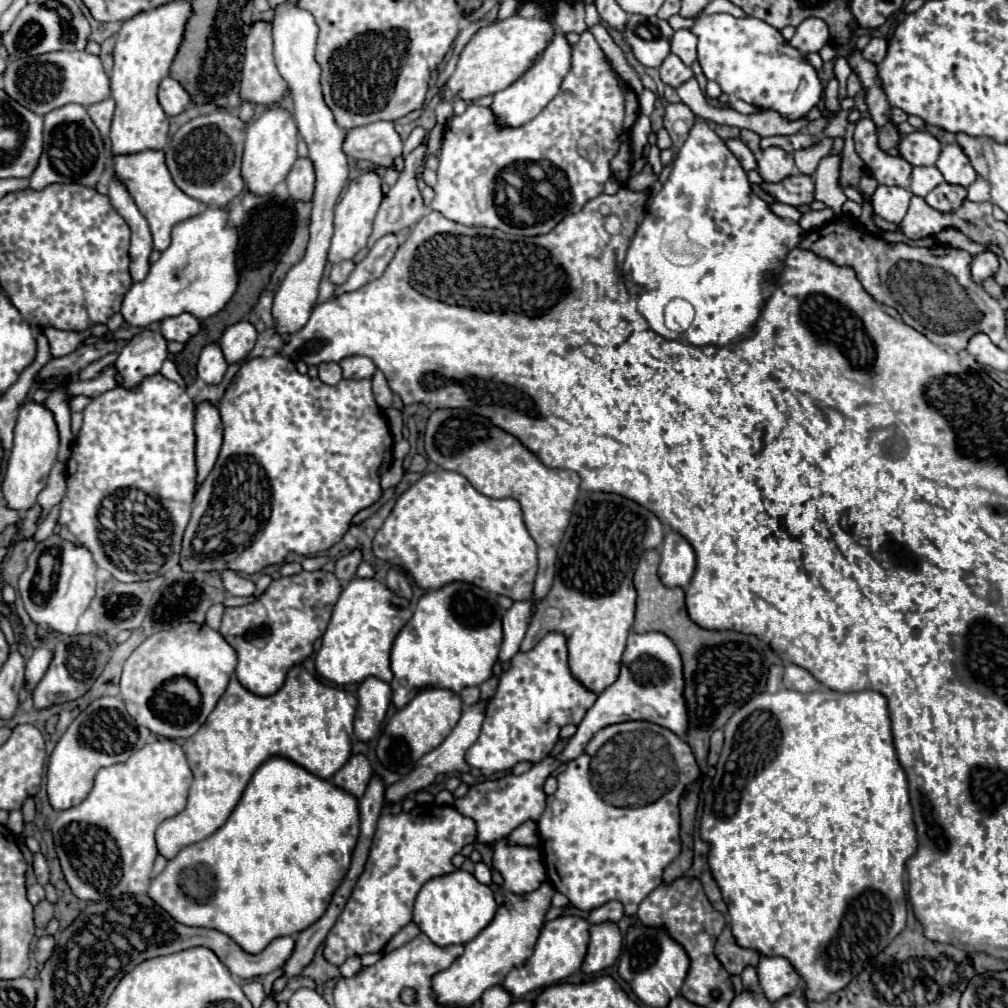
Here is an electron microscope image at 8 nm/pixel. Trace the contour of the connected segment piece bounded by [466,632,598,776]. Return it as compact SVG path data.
M548 632L532 650L518 652L510 662L512 668L502 672L498 690L488 702L480 738L466 752L466 762L484 776L510 772L514 764L524 760L538 764L548 758L558 742L560 728L578 724L598 698L570 672L566 636L560 632Z

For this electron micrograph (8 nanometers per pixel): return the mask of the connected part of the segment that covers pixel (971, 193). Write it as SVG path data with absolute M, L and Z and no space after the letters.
M978 176L968 188L967 199L973 202L984 202L990 200L990 198L990 182L986 182L986 178Z

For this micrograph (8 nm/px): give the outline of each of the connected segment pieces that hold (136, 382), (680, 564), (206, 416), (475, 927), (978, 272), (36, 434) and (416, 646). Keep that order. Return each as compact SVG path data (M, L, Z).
M150 330L140 332L120 350L120 356L114 364L118 386L126 390L138 390L146 378L160 372L166 358L168 350L164 336Z
M670 530L664 536L660 554L662 554L662 562L658 568L658 576L662 584L668 588L674 588L674 586L684 588L690 582L696 568L694 548L690 546L690 542L678 532Z
M202 402L196 408L194 432L196 432L196 470L198 470L196 484L202 486L206 474L210 474L210 470L214 468L214 462L222 446L222 424L218 408L214 408L208 402Z
M454 870L450 874L428 880L414 902L414 924L436 944L466 944L494 918L498 904L490 886L480 884L470 872Z
M984 250L976 256L972 256L970 272L972 272L974 282L978 282L978 284L982 284L986 278L994 278L998 272L998 256L990 250Z
M26 400L24 406L18 410L18 420L14 428L14 448L8 458L8 468L2 482L4 500L6 506L10 506L10 510L26 512L36 504L38 494L46 488L46 480L56 462L56 454L58 454L58 430L52 414L42 404Z
M452 582L438 590L426 592L418 600L414 616L400 630L392 646L390 666L392 666L394 678L390 682L390 688L392 688L392 704L396 706L396 710L406 706L406 702L414 698L418 690L424 690L430 686L446 688L458 694L466 686L480 686L482 682L486 682L492 674L492 666L498 660L498 652L502 646L502 614L504 614L504 608L500 608L496 596L474 584Z

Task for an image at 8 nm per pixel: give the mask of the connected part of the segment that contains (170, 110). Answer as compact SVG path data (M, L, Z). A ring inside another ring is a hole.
M170 76L160 82L158 100L160 100L162 110L164 110L168 116L176 116L176 114L180 114L182 110L186 110L186 108L190 106L190 96L188 96L188 92L186 92L176 80L172 80Z

